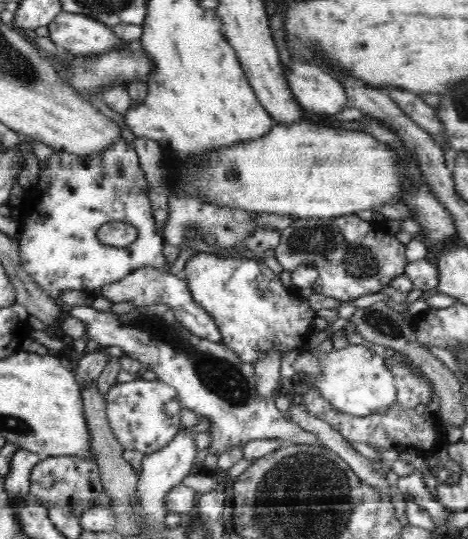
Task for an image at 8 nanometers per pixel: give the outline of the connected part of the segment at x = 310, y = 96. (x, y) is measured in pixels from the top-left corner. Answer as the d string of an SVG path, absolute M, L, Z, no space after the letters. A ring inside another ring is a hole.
M293 64L287 72L291 94L302 108L323 118L339 114L350 102L335 78L313 64Z

